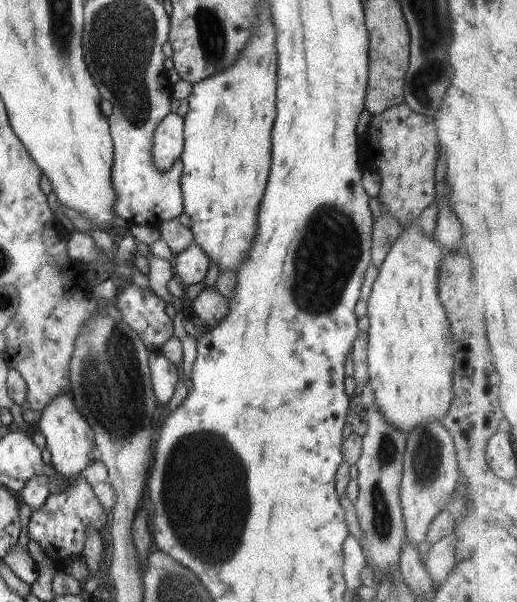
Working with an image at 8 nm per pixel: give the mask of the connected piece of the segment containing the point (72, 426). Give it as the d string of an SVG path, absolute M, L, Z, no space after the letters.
M58 395L42 410L40 420L36 423L46 441L46 448L51 454L51 466L65 478L77 478L98 460L98 452L92 428L74 405L71 395Z

